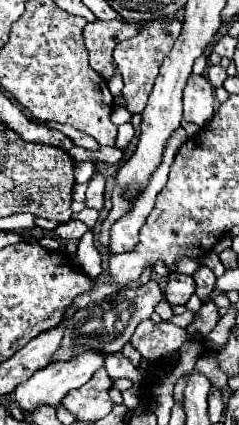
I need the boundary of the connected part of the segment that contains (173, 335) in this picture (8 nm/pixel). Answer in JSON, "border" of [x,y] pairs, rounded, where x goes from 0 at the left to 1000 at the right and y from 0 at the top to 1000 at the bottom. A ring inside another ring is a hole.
{"border":[[[598,753],[590,767],[573,767],[548,809],[590,828],[598,842],[665,847],[741,828],[782,791],[791,786],[774,781],[774,772],[749,772],[715,758],[649,762],[640,753]]]}

